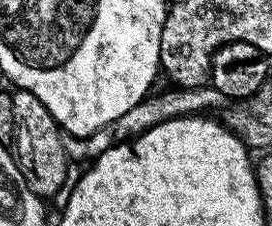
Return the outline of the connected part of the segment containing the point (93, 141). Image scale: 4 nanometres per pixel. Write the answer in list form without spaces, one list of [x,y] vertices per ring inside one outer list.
[[[213,84],[197,86],[194,89],[184,89],[182,87],[169,87],[158,95],[152,94],[142,99],[136,108],[130,108],[124,115],[116,120],[109,121],[104,128],[98,130],[97,135],[90,138],[72,137],[65,133],[61,140],[67,161],[71,163],[90,162],[107,151],[109,147],[118,146],[122,142],[130,141],[138,137],[148,128],[155,127],[158,123],[166,123],[170,119],[185,117],[190,113],[221,112],[232,104],[232,99],[225,96]]]

